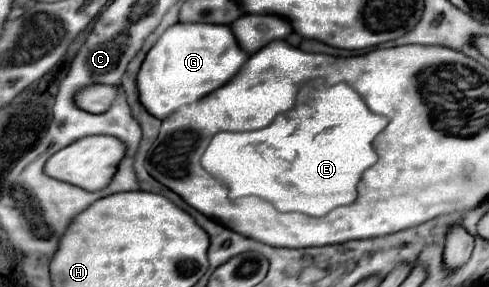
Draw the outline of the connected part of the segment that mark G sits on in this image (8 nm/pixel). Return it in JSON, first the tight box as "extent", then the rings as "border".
{"extent":[137,23,249,119],"border":[[[175,23],[149,49],[137,73],[139,101],[147,113],[165,119],[175,113],[175,109],[205,97],[219,89],[219,85],[225,85],[225,81],[241,69],[247,57],[249,55],[235,45],[235,37],[231,37],[231,29],[227,25]]]}

